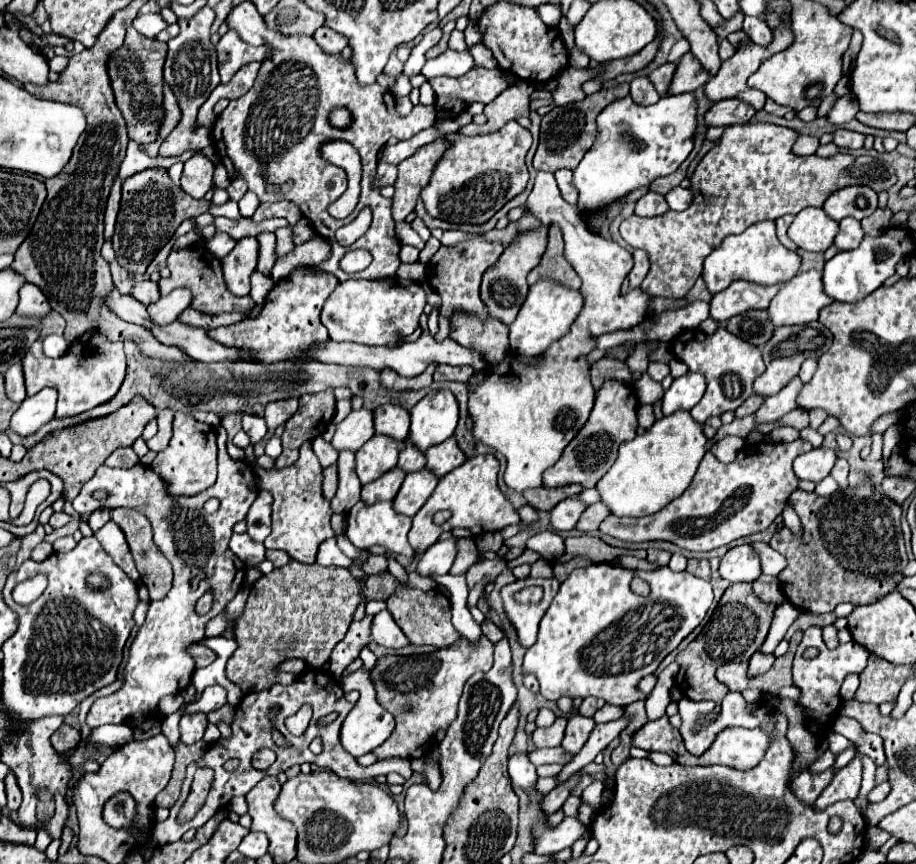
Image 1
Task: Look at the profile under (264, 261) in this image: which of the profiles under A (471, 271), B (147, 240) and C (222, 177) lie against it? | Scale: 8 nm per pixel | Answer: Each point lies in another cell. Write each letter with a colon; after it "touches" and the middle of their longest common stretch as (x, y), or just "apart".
A: apart
B: apart
C: apart

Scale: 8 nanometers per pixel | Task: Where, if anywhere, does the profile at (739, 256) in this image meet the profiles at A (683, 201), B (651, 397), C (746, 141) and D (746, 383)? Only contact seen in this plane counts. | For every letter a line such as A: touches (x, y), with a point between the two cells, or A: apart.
A: apart
B: apart
C: touches (723, 240)
D: apart

